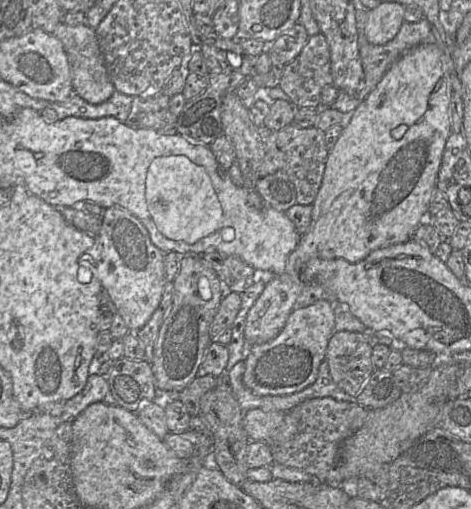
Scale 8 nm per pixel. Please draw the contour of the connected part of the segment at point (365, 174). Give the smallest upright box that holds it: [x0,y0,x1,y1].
[244,34,454,347]

